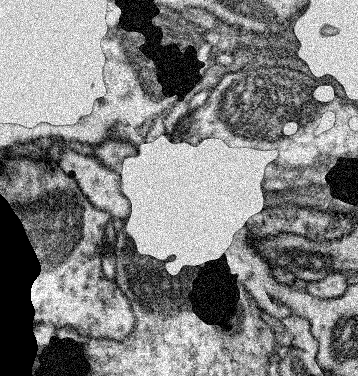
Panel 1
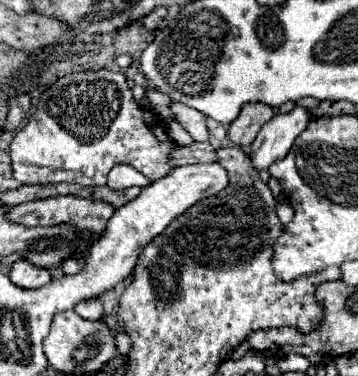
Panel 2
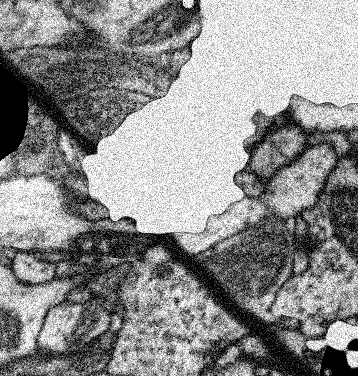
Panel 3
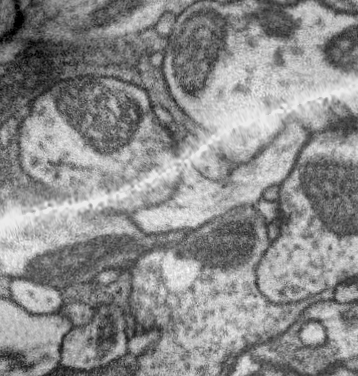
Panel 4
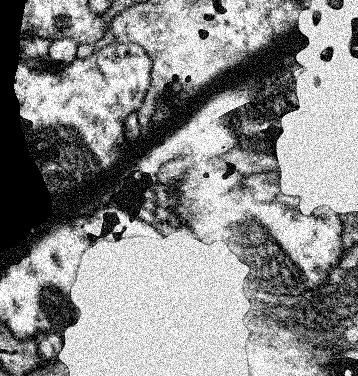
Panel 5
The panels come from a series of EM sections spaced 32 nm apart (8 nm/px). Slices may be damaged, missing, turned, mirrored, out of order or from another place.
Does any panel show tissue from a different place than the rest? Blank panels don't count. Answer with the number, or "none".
none

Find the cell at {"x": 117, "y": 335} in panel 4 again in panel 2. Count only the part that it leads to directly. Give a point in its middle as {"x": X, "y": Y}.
{"x": 78, "y": 346}

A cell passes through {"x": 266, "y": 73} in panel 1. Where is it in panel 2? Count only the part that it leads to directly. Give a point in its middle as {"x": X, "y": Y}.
{"x": 80, "y": 130}

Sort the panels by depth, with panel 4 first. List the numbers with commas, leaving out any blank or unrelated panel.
4, 5, 3, 1, 2

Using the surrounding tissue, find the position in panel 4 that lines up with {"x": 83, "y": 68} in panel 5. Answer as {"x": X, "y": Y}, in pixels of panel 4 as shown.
{"x": 325, "y": 280}

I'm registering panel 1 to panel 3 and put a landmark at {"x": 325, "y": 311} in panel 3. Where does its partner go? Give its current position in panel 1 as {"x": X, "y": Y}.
{"x": 78, "y": 319}

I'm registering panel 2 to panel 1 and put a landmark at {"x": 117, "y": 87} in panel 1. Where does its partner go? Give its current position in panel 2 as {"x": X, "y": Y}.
{"x": 233, "y": 82}

